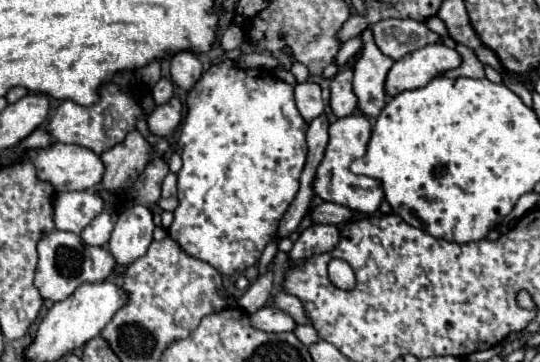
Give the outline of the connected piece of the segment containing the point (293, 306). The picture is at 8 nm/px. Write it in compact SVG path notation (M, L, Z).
M279 293L279 295L275 297L275 307L283 309L285 313L289 313L299 325L311 323L311 319L307 317L307 313L305 313L305 309L303 309L303 303L301 303L297 297L289 295L289 293Z

